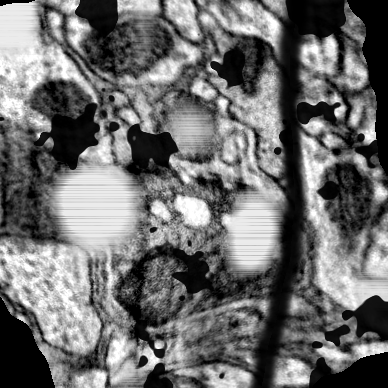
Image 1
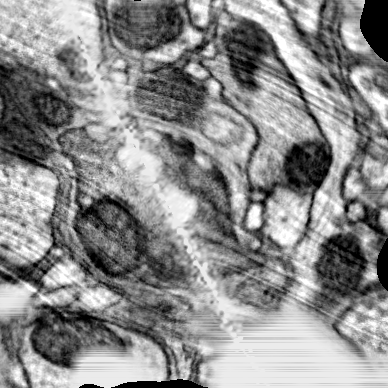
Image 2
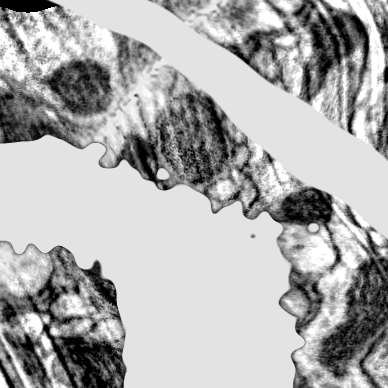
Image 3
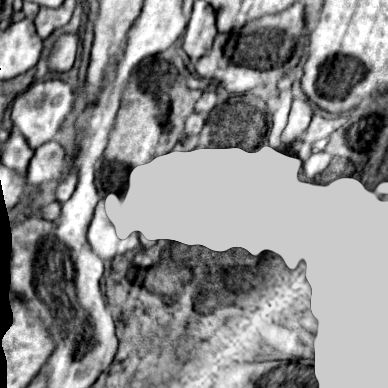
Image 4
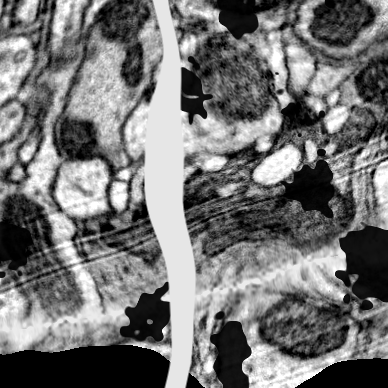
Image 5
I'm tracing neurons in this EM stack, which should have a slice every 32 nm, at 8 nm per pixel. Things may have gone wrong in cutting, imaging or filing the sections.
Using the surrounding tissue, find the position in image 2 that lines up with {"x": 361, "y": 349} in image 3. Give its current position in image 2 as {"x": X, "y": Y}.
{"x": 334, "y": 315}

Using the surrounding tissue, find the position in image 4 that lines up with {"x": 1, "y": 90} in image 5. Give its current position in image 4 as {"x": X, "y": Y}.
{"x": 39, "y": 132}

